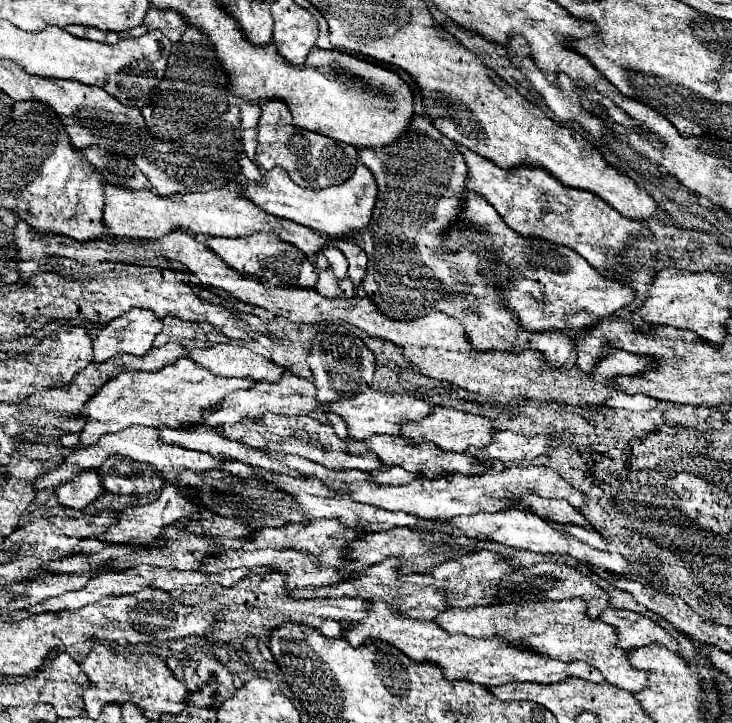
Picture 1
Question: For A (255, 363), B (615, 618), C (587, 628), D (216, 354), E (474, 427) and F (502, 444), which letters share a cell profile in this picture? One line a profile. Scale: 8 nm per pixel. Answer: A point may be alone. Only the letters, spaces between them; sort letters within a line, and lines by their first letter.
A D
B
C
E
F

